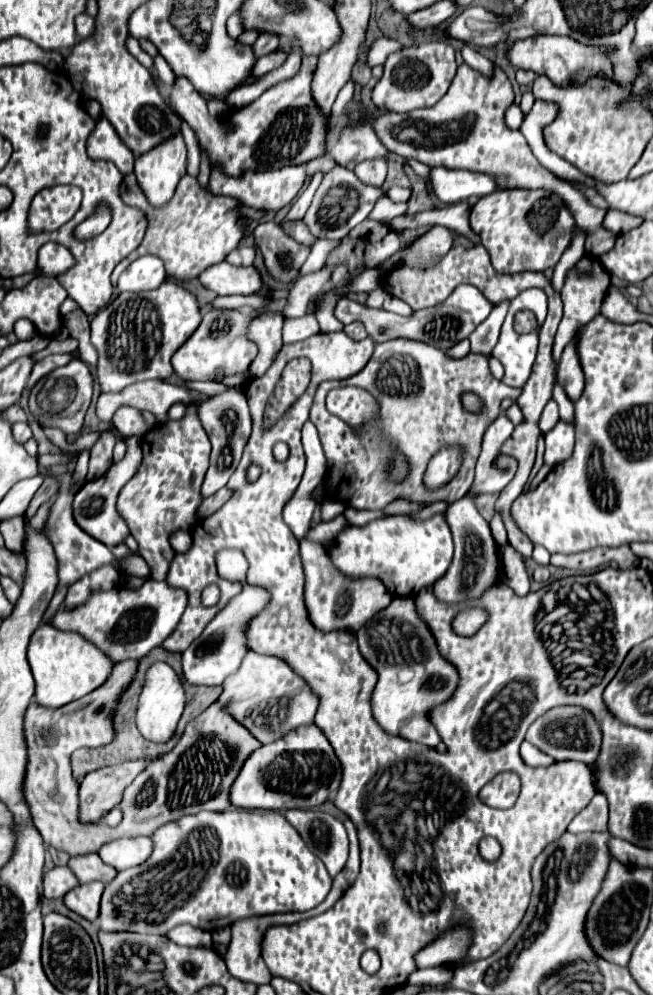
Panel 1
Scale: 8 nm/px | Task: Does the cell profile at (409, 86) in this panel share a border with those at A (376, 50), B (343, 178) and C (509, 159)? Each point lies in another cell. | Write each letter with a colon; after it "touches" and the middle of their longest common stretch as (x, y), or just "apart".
A: touches (390, 53)
B: apart
C: touches (426, 107)

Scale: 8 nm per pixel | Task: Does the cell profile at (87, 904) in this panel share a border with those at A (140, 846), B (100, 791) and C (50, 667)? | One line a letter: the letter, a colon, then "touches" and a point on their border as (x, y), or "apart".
A: apart
B: apart
C: apart

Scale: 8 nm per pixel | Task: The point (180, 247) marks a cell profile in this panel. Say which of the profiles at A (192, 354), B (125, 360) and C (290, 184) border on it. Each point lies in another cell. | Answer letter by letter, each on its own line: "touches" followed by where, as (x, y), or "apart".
A: apart
B: touches (174, 280)
C: touches (223, 195)

